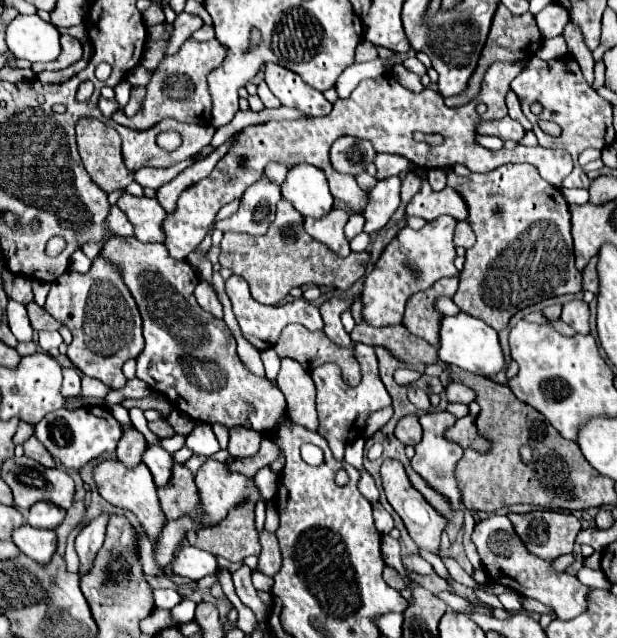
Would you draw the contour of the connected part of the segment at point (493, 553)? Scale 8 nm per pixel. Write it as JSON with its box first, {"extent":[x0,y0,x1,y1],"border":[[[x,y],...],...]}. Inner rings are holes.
{"extent":[471,515,589,621],"border":[[[491,515],[475,525],[475,531],[471,535],[471,541],[475,543],[475,549],[481,557],[481,563],[493,583],[499,583],[503,587],[509,587],[523,597],[537,599],[549,607],[553,607],[555,615],[563,621],[577,617],[587,609],[587,593],[589,587],[581,585],[577,577],[569,575],[567,571],[555,571],[553,561],[541,559],[527,551],[519,535],[515,533],[511,521],[507,515]]]}

